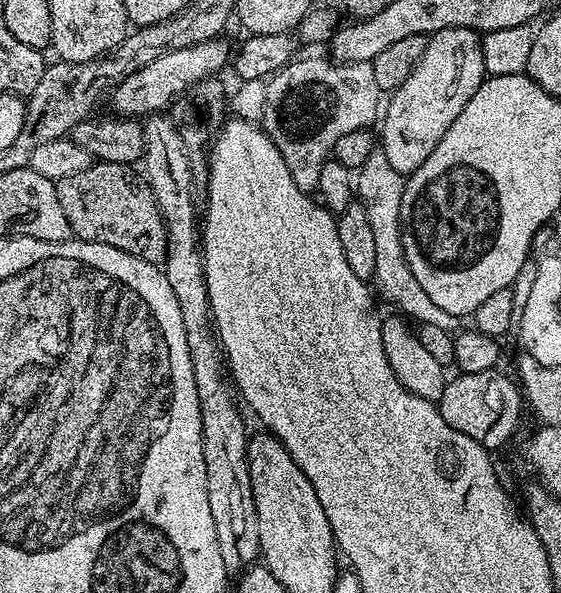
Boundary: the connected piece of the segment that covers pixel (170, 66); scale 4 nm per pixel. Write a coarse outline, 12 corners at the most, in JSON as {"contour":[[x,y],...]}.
{"contour":[[222,36],[169,50],[109,94],[146,119],[228,68]]}

